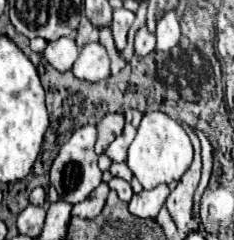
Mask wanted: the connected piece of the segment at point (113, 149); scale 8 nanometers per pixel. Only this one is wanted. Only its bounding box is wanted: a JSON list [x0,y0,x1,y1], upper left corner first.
[105,119,137,163]

